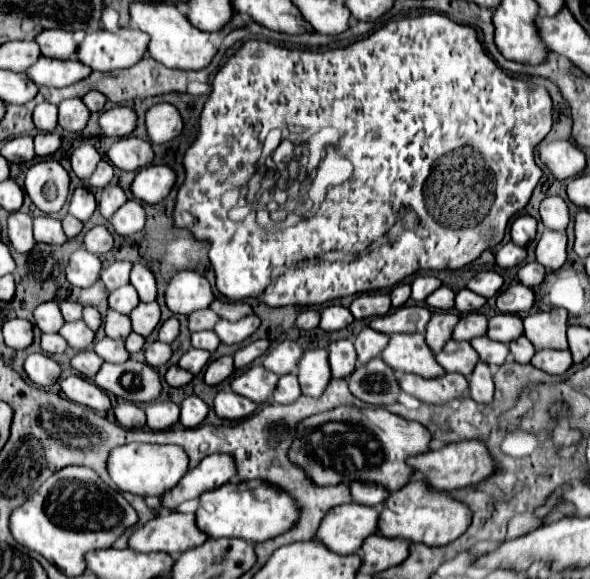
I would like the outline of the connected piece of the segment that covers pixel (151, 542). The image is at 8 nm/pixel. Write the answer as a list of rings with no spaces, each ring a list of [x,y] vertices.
[[[170,511],[148,521],[146,525],[136,527],[128,543],[130,549],[138,553],[164,551],[168,555],[178,555],[198,547],[206,539],[208,537],[196,527],[194,513]]]

